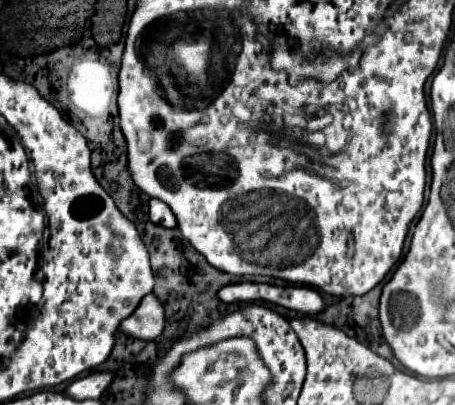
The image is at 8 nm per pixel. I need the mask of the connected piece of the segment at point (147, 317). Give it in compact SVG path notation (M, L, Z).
M152 293L140 301L132 317L126 317L120 323L122 333L144 339L144 341L156 339L162 333L162 329L164 329L164 309Z

